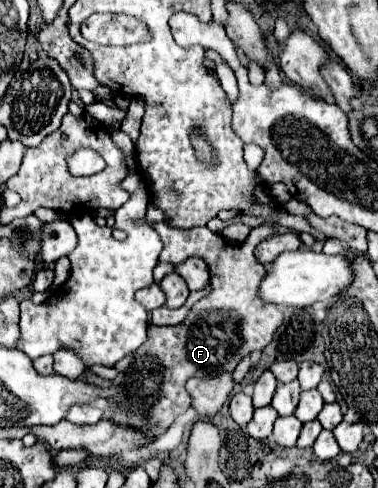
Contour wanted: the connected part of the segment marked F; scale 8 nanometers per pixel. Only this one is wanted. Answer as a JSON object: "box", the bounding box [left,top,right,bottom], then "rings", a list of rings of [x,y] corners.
{"box":[109,223,283,431],"rings":[[[155,223],[155,231],[161,235],[163,251],[159,261],[183,263],[187,257],[201,257],[209,265],[213,291],[205,299],[197,301],[183,323],[173,327],[149,325],[147,341],[143,347],[125,355],[115,367],[119,371],[115,385],[121,389],[117,397],[109,397],[109,419],[119,425],[129,425],[135,429],[161,431],[167,429],[175,417],[189,409],[191,397],[185,391],[185,383],[191,377],[209,377],[223,371],[231,373],[237,363],[251,351],[265,349],[279,325],[283,323],[283,313],[273,303],[263,303],[259,299],[259,283],[267,269],[255,259],[253,249],[261,239],[269,239],[277,231],[271,225],[261,225],[251,229],[248,237],[239,245],[229,245],[219,233],[209,231],[209,227],[167,227],[167,223]]]}

